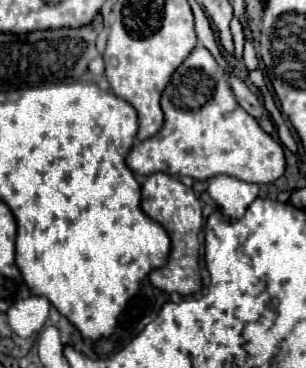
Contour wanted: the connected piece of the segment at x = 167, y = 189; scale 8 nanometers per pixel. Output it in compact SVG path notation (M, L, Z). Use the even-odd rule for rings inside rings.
M156 172L156 174L148 176L148 180L142 186L142 210L152 220L160 220L160 224L166 228L166 232L172 240L168 264L154 270L150 274L150 282L164 292L178 292L180 296L190 296L190 294L198 292L202 288L202 276L200 276L200 264L198 264L198 256L200 256L198 232L202 228L202 206L200 206L200 200L196 198L194 190L164 172ZM168 204L172 206L172 212L170 212L172 218L164 220L162 210ZM156 210L160 210L160 218L156 218Z

